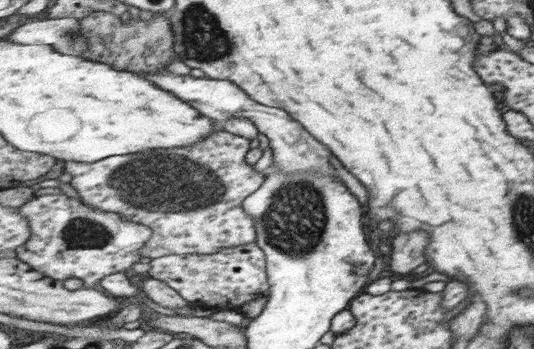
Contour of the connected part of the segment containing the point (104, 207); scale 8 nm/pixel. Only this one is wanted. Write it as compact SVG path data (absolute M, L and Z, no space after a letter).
M219 128L217 132L209 134L204 140L198 141L195 145L191 147L180 147L171 149L172 154L177 154L175 157L155 157L155 159L149 159L149 153L145 153L147 157L137 157L141 161L135 159L135 153L133 155L118 155L103 159L102 161L97 161L97 163L79 163L79 161L71 161L71 163L66 163L64 167L64 172L69 173L72 176L71 185L80 195L83 203L93 206L95 209L100 209L99 211L107 211L107 213L119 213L125 221L131 221L131 223L141 223L141 225L147 225L153 235L151 239L145 243L145 247L141 249L141 255L145 258L150 258L151 260L157 259L158 257L163 257L169 254L210 254L217 253L223 248L237 247L240 245L245 245L248 243L253 243L257 241L257 226L255 226L255 220L253 216L249 216L247 210L244 209L244 201L251 197L255 192L259 191L263 185L265 185L265 179L267 179L267 173L262 175L255 170L255 166L249 165L247 159L248 154L251 152L251 139L247 137L241 137L237 134L225 131Z

